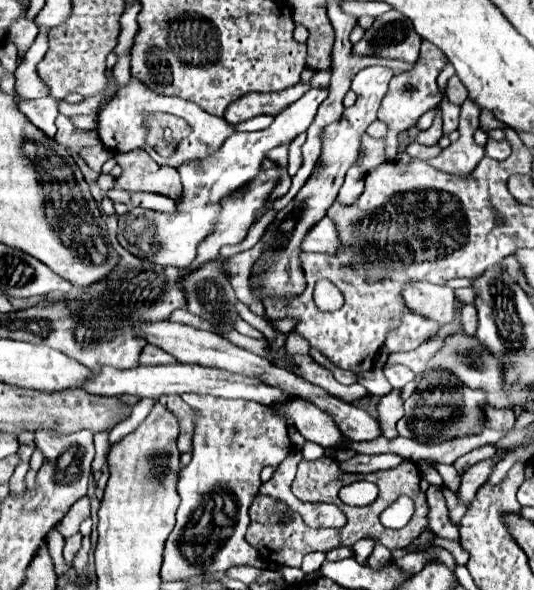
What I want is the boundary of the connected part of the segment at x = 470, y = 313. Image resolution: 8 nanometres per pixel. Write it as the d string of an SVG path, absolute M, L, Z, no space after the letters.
M464 304L460 308L460 322L462 322L462 328L466 334L470 334L470 336L476 334L476 308L474 308L474 304Z

